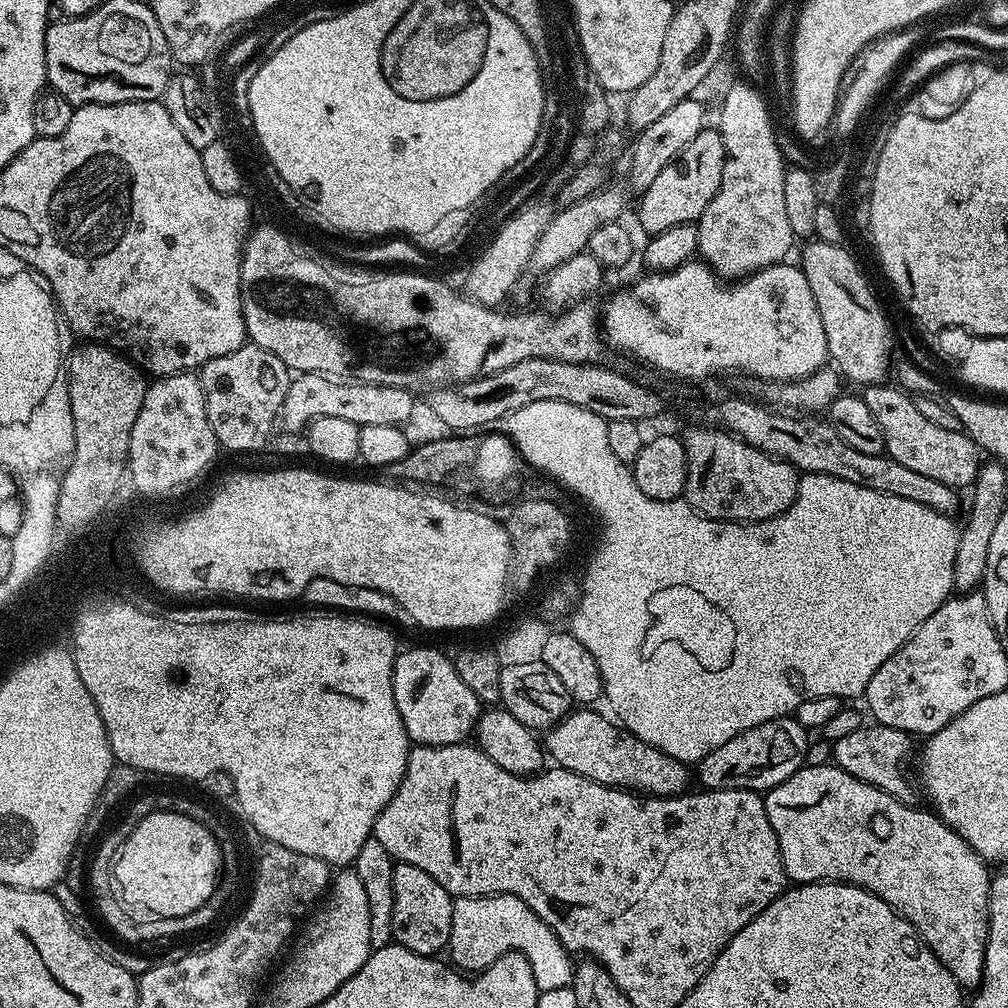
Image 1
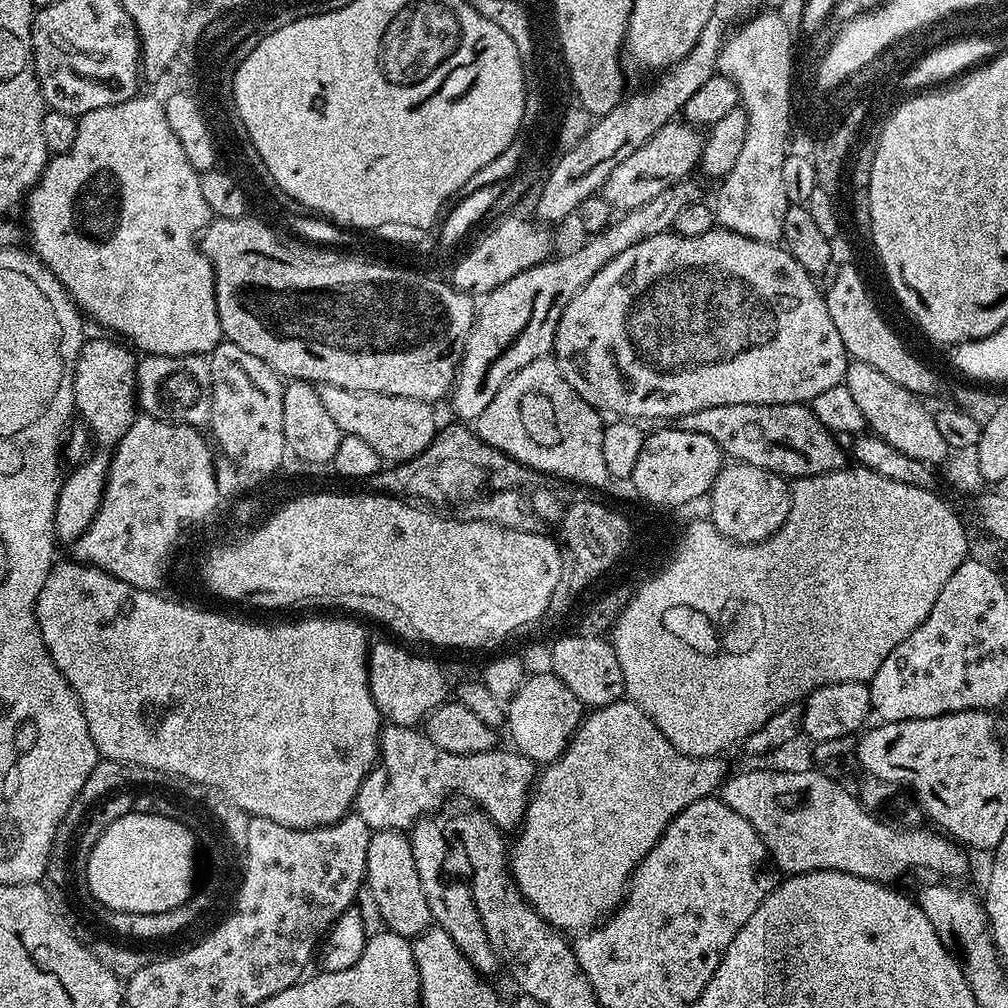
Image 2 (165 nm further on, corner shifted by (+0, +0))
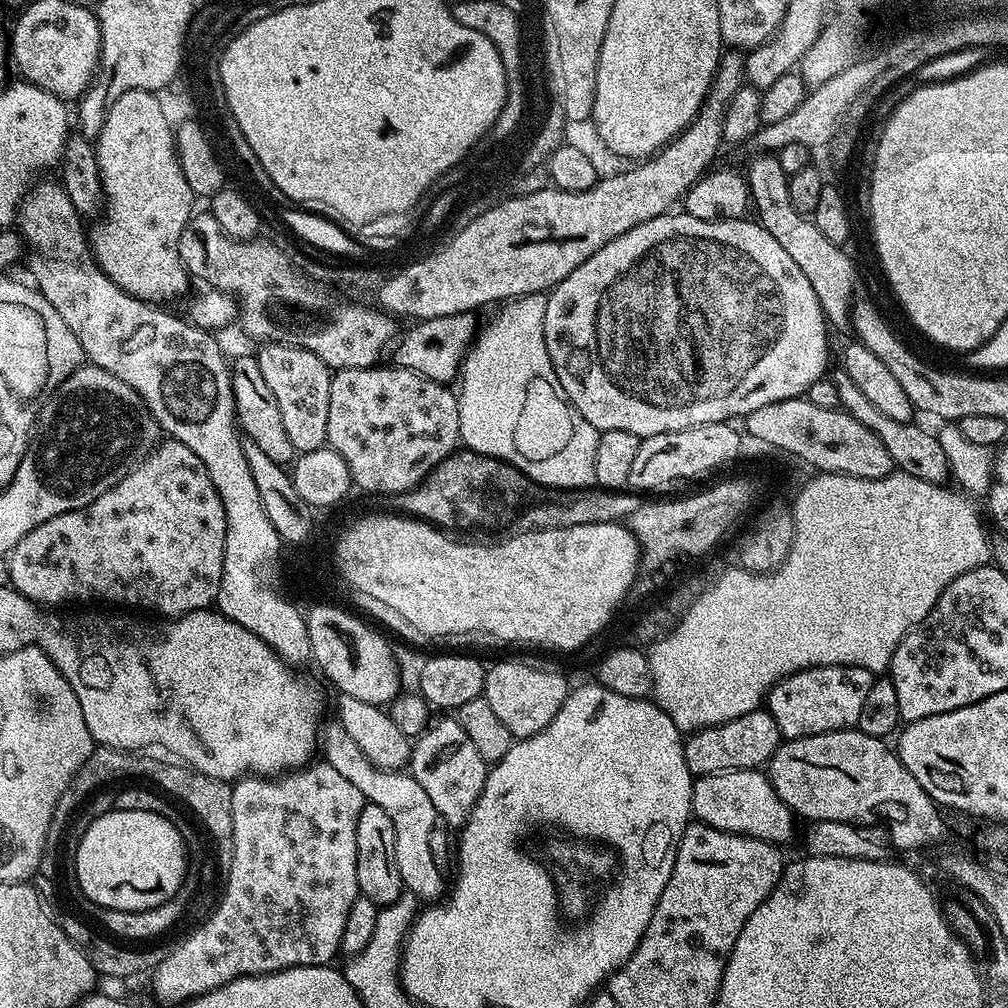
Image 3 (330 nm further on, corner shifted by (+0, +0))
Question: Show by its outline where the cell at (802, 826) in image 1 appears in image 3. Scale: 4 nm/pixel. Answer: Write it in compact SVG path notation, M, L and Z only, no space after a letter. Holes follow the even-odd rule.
M755 768L719 772L693 779L692 816L711 828L739 836L752 836L777 846L784 846L791 838L794 821L794 814L784 805L782 798L778 798L772 781L763 771Z

